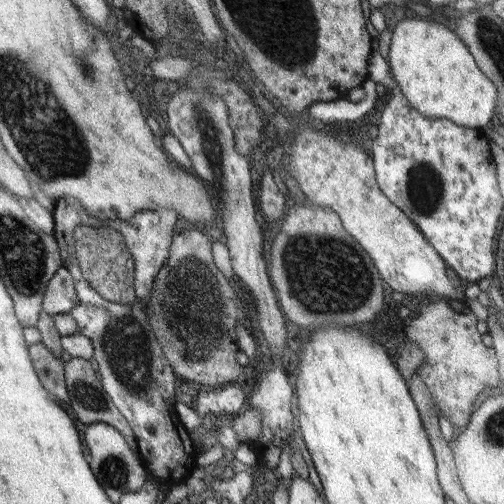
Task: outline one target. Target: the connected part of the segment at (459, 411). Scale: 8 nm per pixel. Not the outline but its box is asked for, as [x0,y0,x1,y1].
[405,297,499,431]

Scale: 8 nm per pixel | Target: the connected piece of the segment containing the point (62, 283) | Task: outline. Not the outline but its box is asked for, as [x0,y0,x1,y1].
[43,265,80,315]

